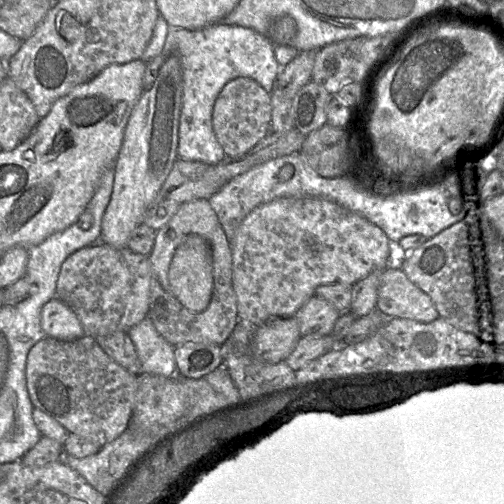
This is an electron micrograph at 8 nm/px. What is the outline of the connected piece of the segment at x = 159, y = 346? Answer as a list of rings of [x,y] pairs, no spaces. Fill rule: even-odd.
[[[148,314],[141,322],[131,327],[127,334],[135,346],[141,373],[164,377],[175,375],[175,347],[158,333]]]

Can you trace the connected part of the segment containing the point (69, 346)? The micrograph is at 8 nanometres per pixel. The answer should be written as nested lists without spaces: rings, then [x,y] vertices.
[[[46,336],[28,352],[25,374],[33,407],[98,447],[119,437],[130,421],[137,376],[113,361],[91,336],[74,340]]]

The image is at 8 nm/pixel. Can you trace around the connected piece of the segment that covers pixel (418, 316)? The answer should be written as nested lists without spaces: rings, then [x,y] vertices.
[[[387,266],[380,275],[377,310],[384,317],[430,322],[439,317],[432,299],[400,267]]]

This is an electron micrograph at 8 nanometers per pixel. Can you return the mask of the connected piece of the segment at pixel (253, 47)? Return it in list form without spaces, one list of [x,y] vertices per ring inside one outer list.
[[[214,24],[189,30],[169,26],[162,55],[168,54],[176,54],[180,58],[183,76],[177,159],[209,165],[219,163],[226,154],[213,129],[215,101],[223,87],[239,77],[255,80],[271,94],[280,73],[275,45],[267,36],[238,25]]]

